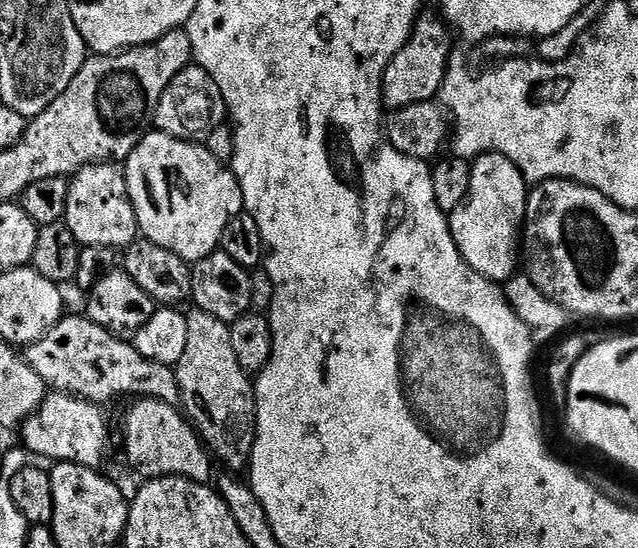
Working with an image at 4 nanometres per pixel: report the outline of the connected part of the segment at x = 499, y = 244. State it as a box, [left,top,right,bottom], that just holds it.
[449,152,529,282]

